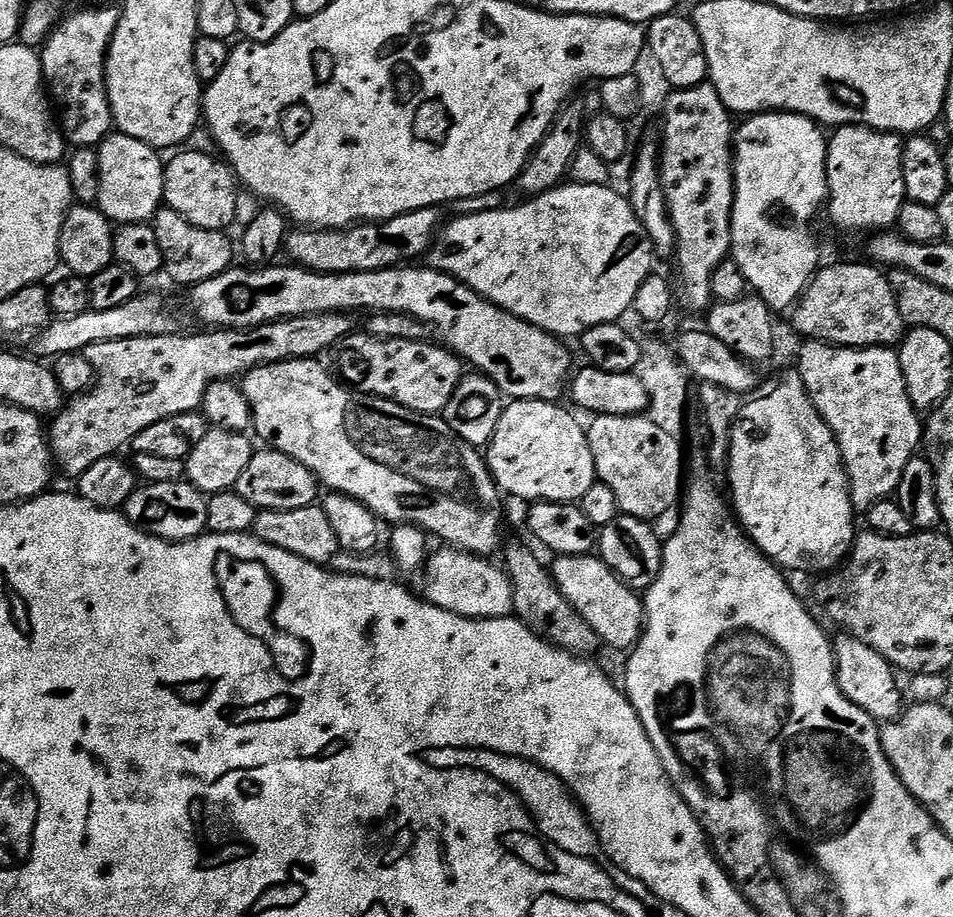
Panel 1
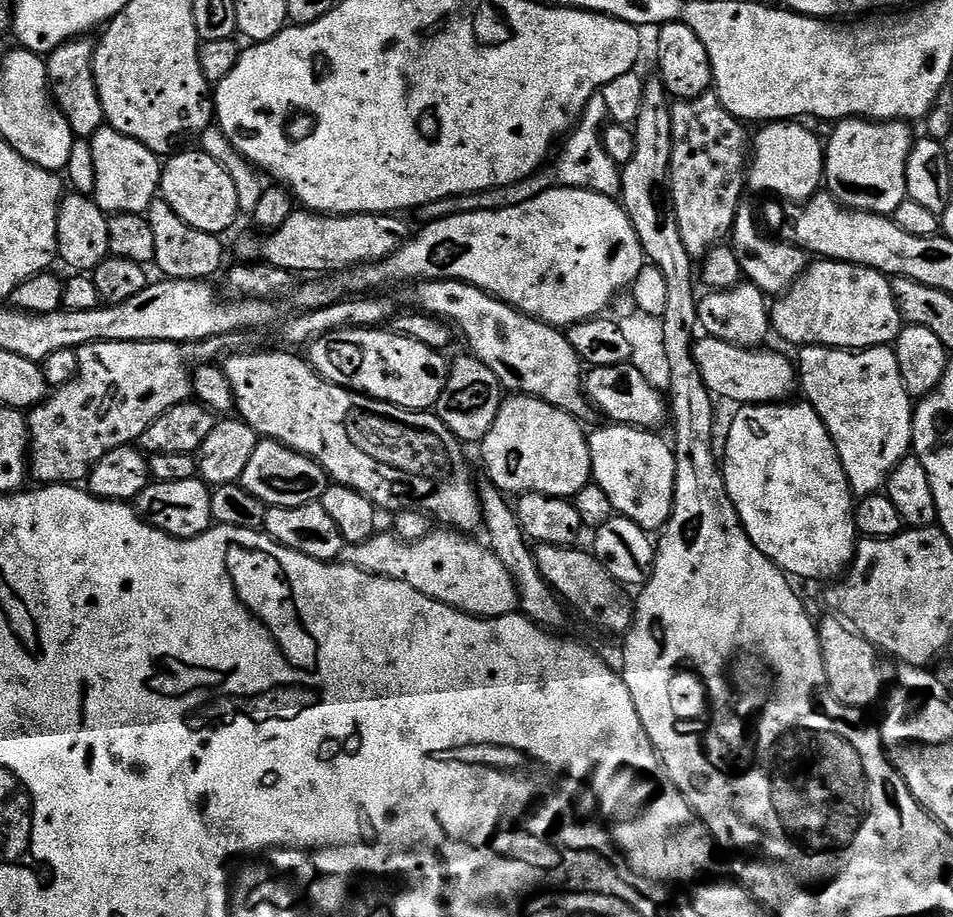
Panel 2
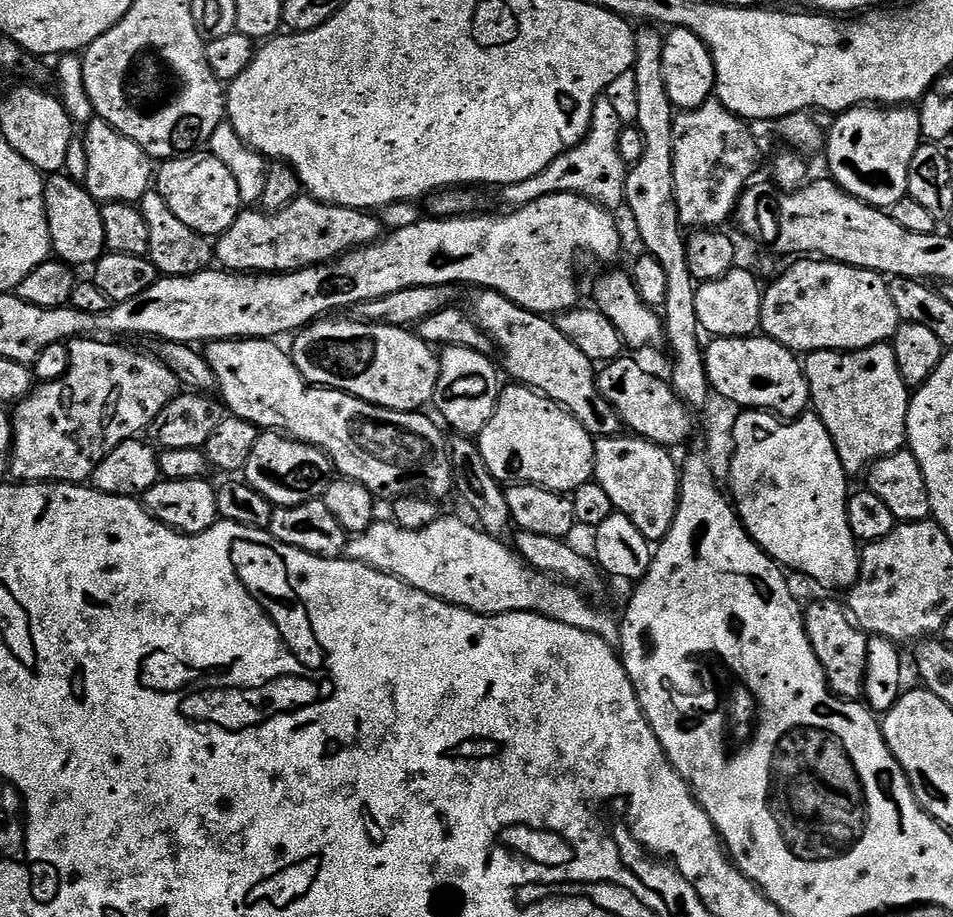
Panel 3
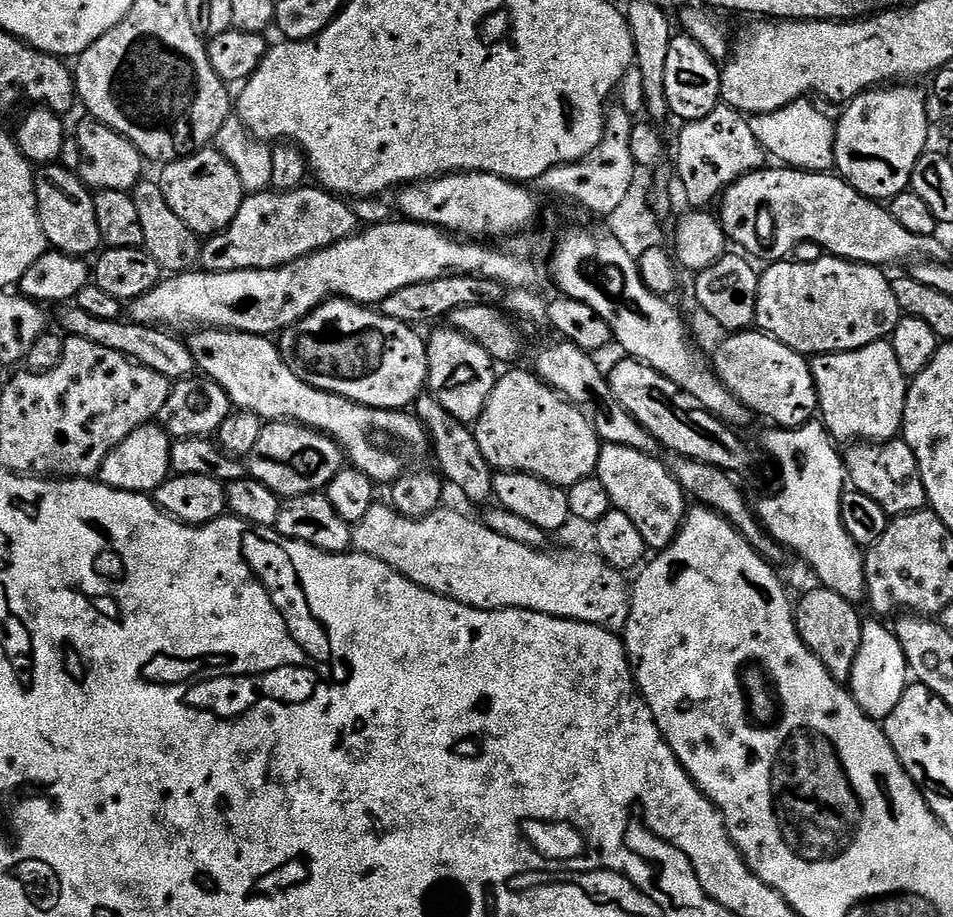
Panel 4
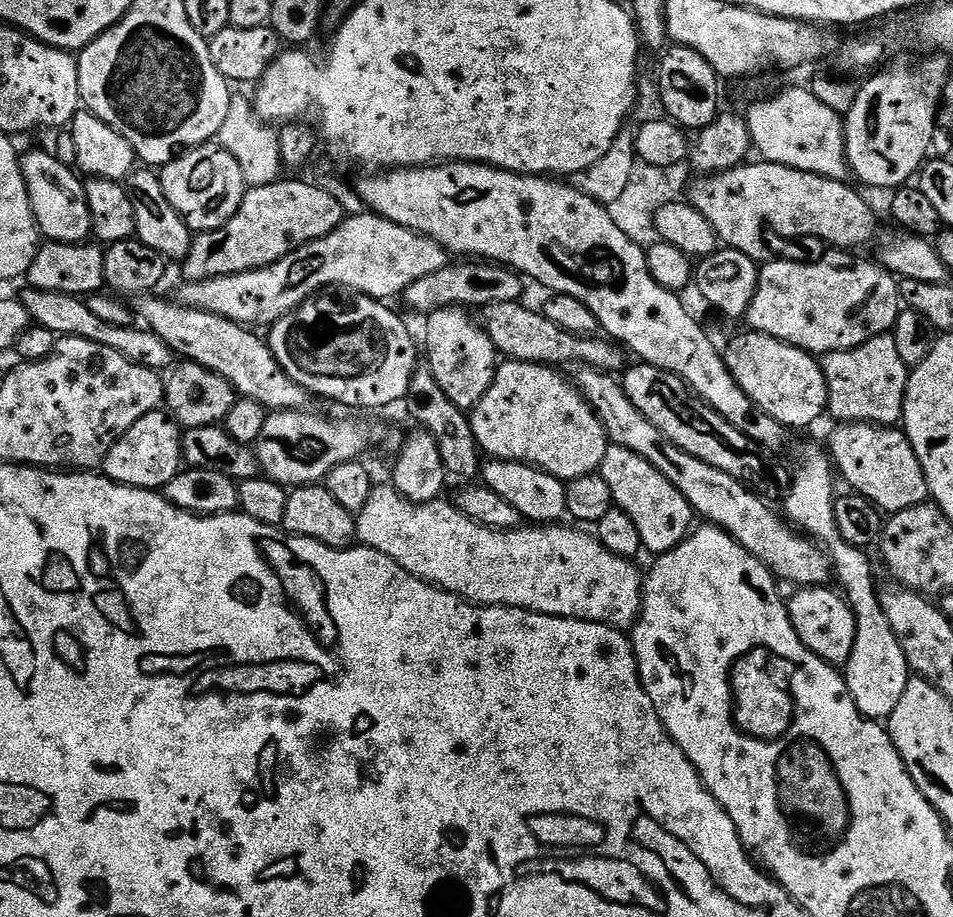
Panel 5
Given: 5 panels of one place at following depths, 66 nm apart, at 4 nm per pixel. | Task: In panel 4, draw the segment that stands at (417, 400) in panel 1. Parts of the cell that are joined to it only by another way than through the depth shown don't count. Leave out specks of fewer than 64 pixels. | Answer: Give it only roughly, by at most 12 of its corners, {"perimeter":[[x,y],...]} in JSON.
{"perimeter":[[329,298],[279,333],[306,382],[371,408],[415,405],[413,325]]}

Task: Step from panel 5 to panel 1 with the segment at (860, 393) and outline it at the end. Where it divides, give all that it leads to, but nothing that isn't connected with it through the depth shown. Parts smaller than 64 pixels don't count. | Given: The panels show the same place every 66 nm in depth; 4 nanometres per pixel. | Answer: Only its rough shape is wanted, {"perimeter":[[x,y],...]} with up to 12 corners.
{"perimeter":[[803,341],[852,507],[895,497],[922,416],[891,347]]}

